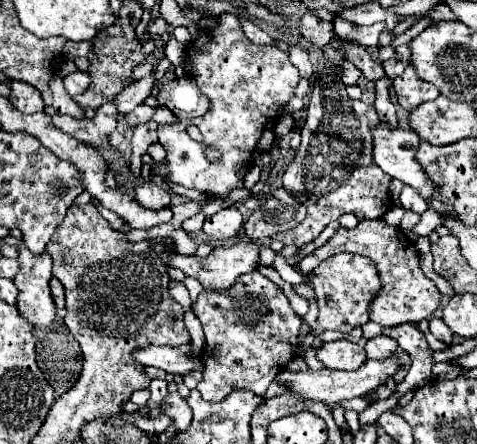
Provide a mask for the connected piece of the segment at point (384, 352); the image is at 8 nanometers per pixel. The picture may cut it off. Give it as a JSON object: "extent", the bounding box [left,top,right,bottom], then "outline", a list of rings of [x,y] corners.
{"extent":[364,335,398,359],"outline":[[[378,335],[378,337],[372,337],[366,341],[364,349],[368,351],[368,359],[388,359],[396,353],[398,349],[398,343],[392,339],[392,337],[386,337],[386,335]]]}

